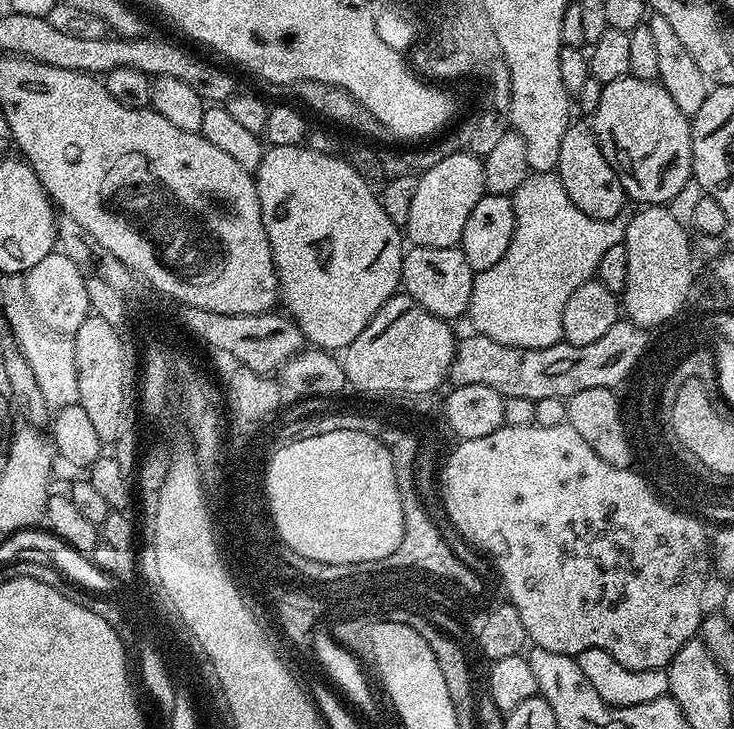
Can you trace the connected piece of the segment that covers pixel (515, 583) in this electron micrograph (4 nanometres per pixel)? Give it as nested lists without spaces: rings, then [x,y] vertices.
[[[567,423],[562,426],[546,426],[545,428],[510,428],[503,427],[494,430],[494,434],[486,434],[486,438],[470,438],[469,440],[460,440],[457,448],[448,456],[448,461],[443,461],[442,467],[438,472],[438,483],[440,486],[440,494],[444,497],[444,505],[446,506],[446,514],[450,514],[450,522],[454,522],[454,526],[462,533],[468,541],[476,545],[489,561],[500,571],[500,576],[504,579],[504,588],[508,591],[507,599],[516,607],[518,614],[522,618],[522,626],[524,627],[525,637],[535,647],[542,650],[554,650],[554,654],[562,654],[563,656],[575,657],[582,650],[590,650],[597,648],[598,650],[606,650],[606,654],[610,654],[610,658],[615,658],[618,662],[622,662],[622,666],[626,666],[630,671],[634,670],[654,670],[655,668],[667,669],[669,662],[674,658],[674,654],[678,654],[678,650],[682,650],[682,646],[687,640],[693,639],[701,631],[702,621],[706,615],[704,609],[704,583],[708,580],[708,572],[710,574],[710,532],[699,524],[701,521],[695,515],[689,514],[687,511],[681,510],[679,507],[673,506],[671,503],[665,502],[654,491],[653,485],[640,472],[629,468],[619,468],[618,466],[610,466],[610,462],[602,462],[602,458],[598,458],[598,454],[594,454],[594,450],[590,450],[590,445],[581,438],[578,430],[574,430]]]

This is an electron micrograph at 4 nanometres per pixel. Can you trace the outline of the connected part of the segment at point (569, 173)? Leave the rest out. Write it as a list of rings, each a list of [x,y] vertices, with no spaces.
[[[569,123],[566,134],[562,134],[555,173],[560,177],[566,194],[570,194],[570,202],[574,202],[582,214],[590,214],[590,218],[599,220],[615,220],[621,215],[626,193],[614,166],[610,166],[610,162],[606,162],[606,154],[602,154],[602,146],[598,146],[596,131],[591,123]]]

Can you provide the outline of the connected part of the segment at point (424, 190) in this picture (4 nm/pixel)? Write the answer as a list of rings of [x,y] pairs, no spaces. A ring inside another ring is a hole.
[[[469,151],[450,155],[418,177],[414,198],[410,201],[410,218],[406,225],[407,239],[412,239],[411,243],[417,248],[457,247],[462,238],[462,230],[466,230],[466,221],[470,219],[474,206],[478,206],[484,195],[483,159],[473,156]]]

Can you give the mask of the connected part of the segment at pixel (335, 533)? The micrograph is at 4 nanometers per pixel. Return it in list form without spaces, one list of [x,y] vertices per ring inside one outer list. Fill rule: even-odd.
[[[337,430],[290,442],[286,451],[272,453],[266,468],[264,478],[270,486],[270,506],[276,508],[278,531],[286,545],[298,554],[317,562],[354,564],[384,559],[398,550],[404,533],[402,502],[395,481],[394,463],[379,435]]]

